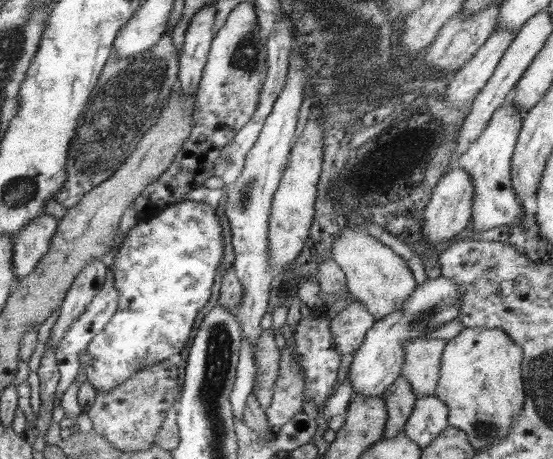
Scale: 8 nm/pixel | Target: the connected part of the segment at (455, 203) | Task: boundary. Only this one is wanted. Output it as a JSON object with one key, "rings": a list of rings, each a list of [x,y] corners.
{"rings":[[[456,165],[453,169],[449,169],[437,183],[437,187],[433,190],[433,195],[425,207],[424,219],[421,221],[423,239],[434,246],[456,239],[460,235],[460,231],[466,229],[466,225],[471,221],[472,202],[473,187],[470,176]]]}

